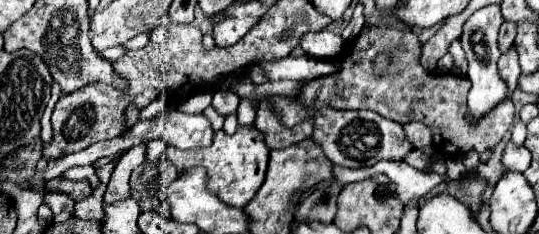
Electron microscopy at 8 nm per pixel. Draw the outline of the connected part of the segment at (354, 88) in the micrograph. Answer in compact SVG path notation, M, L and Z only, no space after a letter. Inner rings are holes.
M371 27L369 33L359 35L359 39L353 41L353 47L345 49L339 57L339 65L339 73L309 81L297 95L305 105L309 105L309 109L321 109L321 105L333 105L335 109L371 109L401 125L421 121L431 129L437 151L445 151L445 147L481 147L479 153L495 149L513 123L515 107L511 99L495 105L485 117L467 121L469 79L455 73L425 71L419 63L419 39L411 29ZM379 53L391 57L389 73L373 73L373 61Z

